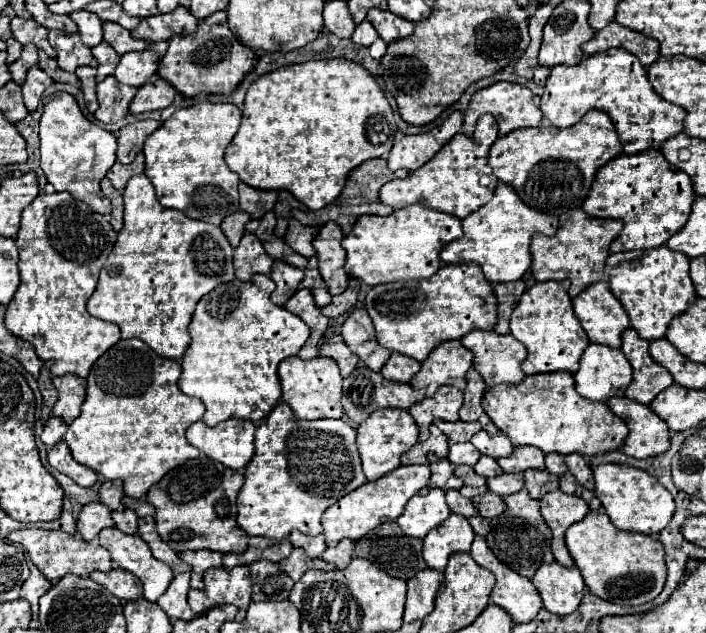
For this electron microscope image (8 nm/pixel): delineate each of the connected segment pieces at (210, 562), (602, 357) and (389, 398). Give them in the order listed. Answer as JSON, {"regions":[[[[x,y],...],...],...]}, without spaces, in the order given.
{"regions":[[[[207,549],[183,551],[183,553],[179,553],[179,559],[193,567],[193,571],[191,571],[191,589],[203,589],[203,573],[209,567],[221,567],[221,553],[207,551]]],[[[589,343],[589,347],[585,349],[585,355],[581,357],[579,371],[575,373],[575,387],[581,397],[587,397],[591,401],[607,401],[611,397],[625,395],[625,389],[629,387],[633,379],[631,375],[633,375],[631,363],[627,361],[621,349],[613,349],[613,347],[599,345],[599,343]]],[[[359,365],[347,379],[343,379],[343,409],[345,415],[353,421],[353,423],[361,423],[363,419],[367,419],[375,409],[379,407],[397,407],[397,409],[409,409],[411,405],[419,403],[425,397],[423,391],[415,391],[409,383],[395,383],[395,381],[387,381],[381,373],[371,371],[365,365]]]]}

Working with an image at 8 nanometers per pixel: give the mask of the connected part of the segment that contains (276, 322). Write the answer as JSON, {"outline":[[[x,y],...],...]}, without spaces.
{"outline":[[[255,275],[251,281],[233,279],[231,283],[223,283],[207,293],[193,313],[193,321],[189,323],[191,345],[187,347],[181,359],[181,377],[179,389],[185,395],[197,397],[205,405],[203,421],[207,425],[217,425],[231,417],[249,419],[257,423],[281,401],[281,383],[277,377],[277,367],[283,359],[297,355],[303,343],[309,339],[309,327],[303,319],[289,313],[287,309],[271,303],[271,293],[275,283],[267,275]]]}

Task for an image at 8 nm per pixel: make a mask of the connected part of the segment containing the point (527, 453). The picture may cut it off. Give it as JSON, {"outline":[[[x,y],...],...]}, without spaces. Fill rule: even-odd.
{"outline":[[[515,447],[509,457],[499,459],[499,467],[505,473],[523,473],[527,469],[545,469],[545,455],[537,447]]]}

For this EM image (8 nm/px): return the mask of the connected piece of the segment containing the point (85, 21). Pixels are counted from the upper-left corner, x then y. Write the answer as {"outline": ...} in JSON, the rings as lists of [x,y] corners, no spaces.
{"outline":[[[75,11],[75,13],[71,13],[71,19],[77,23],[81,39],[87,47],[95,47],[101,43],[101,39],[103,39],[101,19],[97,19],[97,15],[87,13],[87,11]]]}

